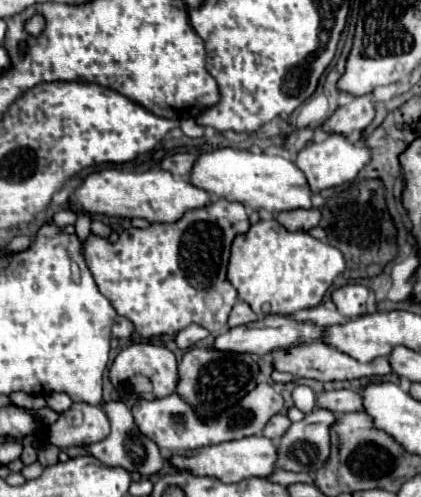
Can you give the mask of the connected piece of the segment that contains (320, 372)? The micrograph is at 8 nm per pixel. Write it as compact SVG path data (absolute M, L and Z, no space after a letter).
M304 341L304 345L294 345L292 349L274 349L270 353L272 367L276 371L286 371L294 377L308 377L318 381L344 381L344 379L360 379L360 377L374 377L374 375L388 375L390 363L386 357L376 357L370 363L360 363L346 353L336 351L330 345L322 345L322 341Z

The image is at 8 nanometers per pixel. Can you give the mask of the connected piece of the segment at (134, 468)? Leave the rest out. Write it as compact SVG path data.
M110 401L110 403L106 403L104 411L106 411L106 415L110 419L112 431L110 431L110 435L104 441L90 445L90 453L98 461L108 465L108 467L122 467L128 473L138 473L140 477L150 477L150 475L160 473L160 469L164 465L160 449L158 449L158 445L154 441L150 441L148 437L144 437L138 431L138 427L134 425L134 419L132 419L132 413L128 411L128 407L124 403L120 403L120 401Z

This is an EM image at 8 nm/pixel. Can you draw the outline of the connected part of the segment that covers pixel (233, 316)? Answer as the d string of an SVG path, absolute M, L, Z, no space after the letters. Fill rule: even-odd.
M236 301L232 313L230 313L230 319L228 319L228 327L238 327L238 325L246 325L246 323L252 323L256 321L258 315L250 309L248 303L244 301Z

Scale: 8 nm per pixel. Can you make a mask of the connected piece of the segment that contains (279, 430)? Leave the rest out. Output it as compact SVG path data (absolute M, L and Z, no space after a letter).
M274 415L274 417L268 421L268 425L264 427L262 435L268 437L270 441L278 443L278 441L282 439L282 435L286 433L286 429L290 427L290 423L292 423L292 421L290 421L286 415Z

